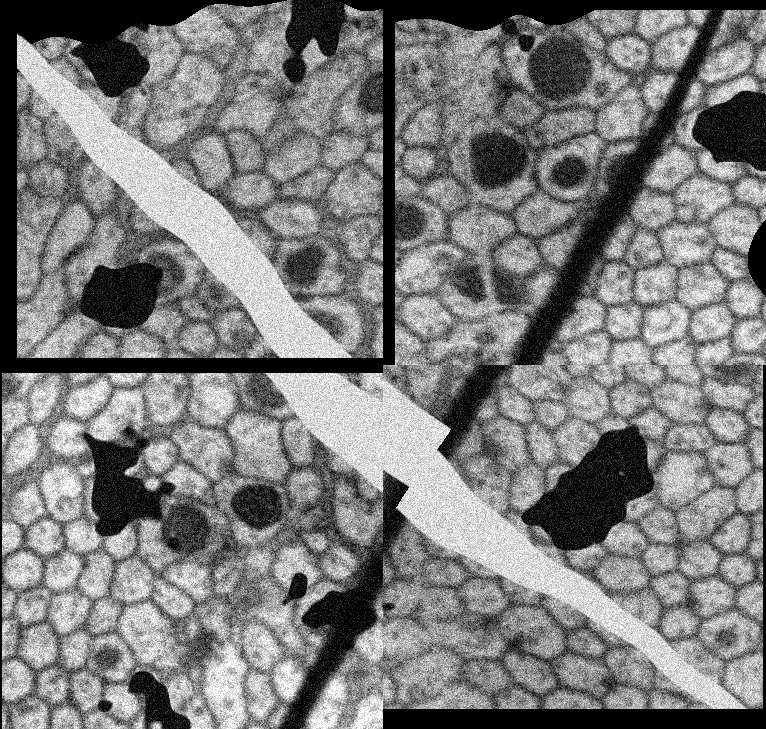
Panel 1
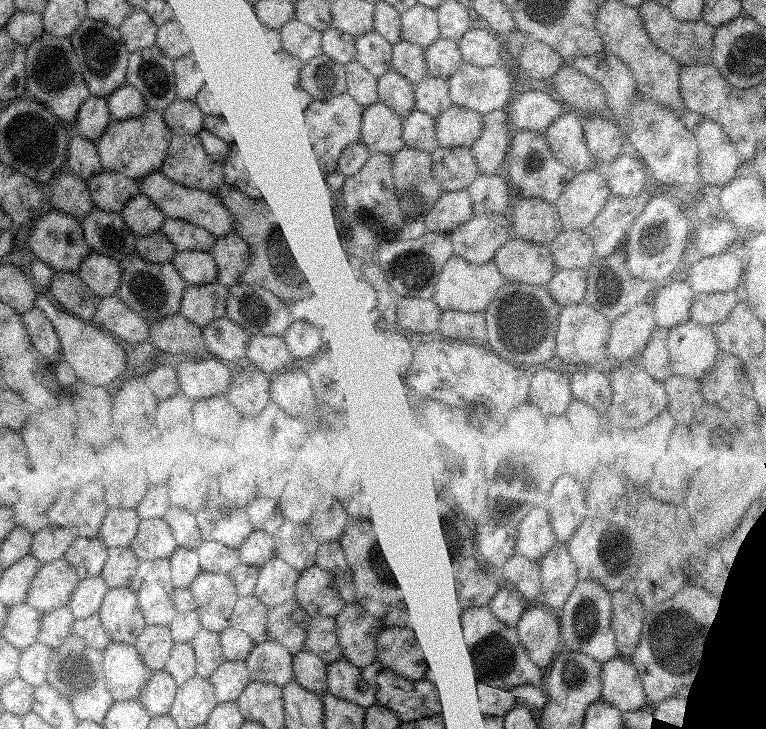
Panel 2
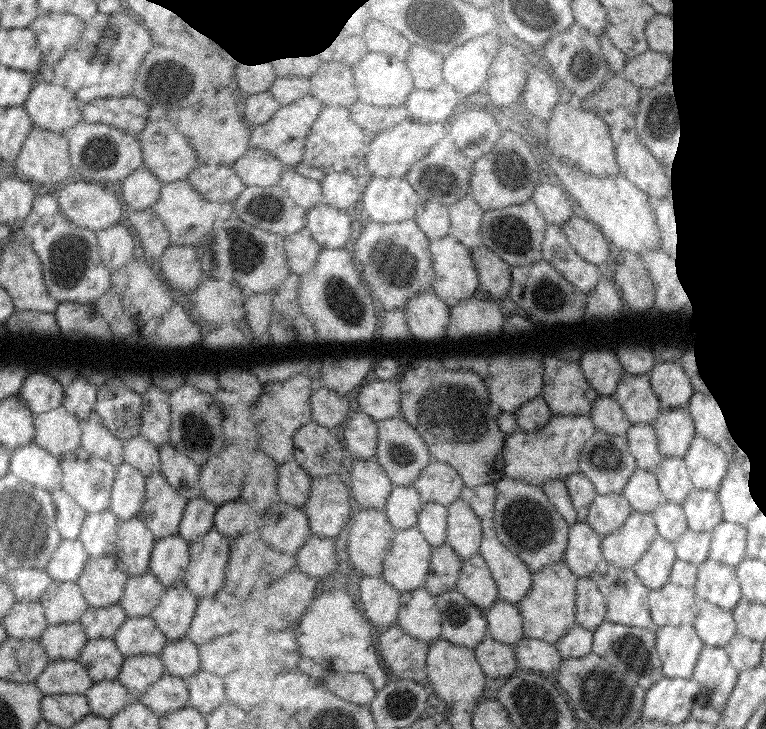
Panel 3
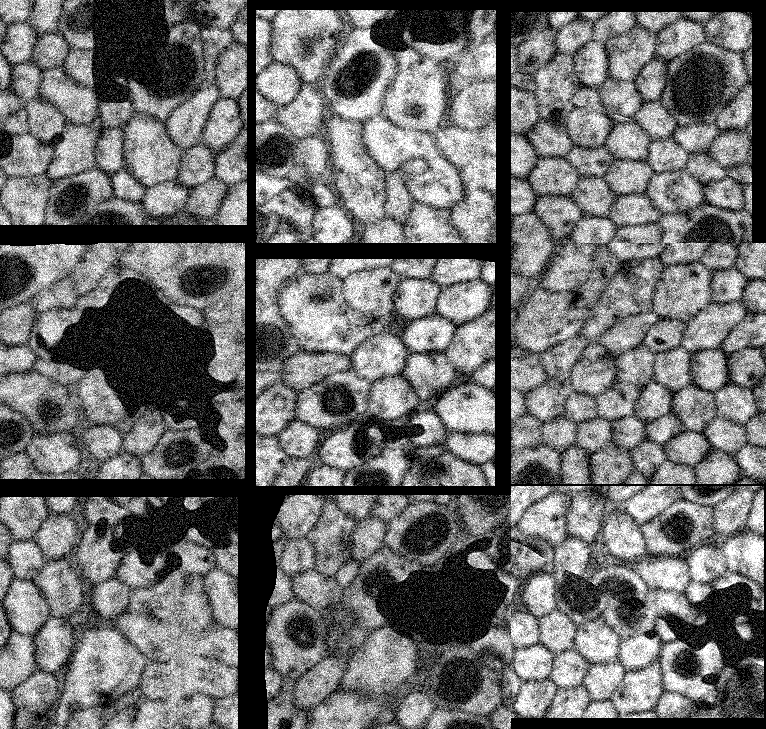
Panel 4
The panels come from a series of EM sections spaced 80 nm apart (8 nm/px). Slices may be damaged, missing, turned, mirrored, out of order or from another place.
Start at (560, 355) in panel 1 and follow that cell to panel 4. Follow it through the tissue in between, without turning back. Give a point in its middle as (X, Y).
(595, 373)

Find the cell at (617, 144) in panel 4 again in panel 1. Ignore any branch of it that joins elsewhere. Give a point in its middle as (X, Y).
(673, 590)

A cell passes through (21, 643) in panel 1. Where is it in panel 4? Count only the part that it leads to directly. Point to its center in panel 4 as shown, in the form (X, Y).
(12, 3)

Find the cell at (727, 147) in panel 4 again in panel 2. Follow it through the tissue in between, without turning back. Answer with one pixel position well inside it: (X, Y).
(15, 697)

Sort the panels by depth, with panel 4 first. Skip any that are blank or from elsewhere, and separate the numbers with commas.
4, 3, 2, 1

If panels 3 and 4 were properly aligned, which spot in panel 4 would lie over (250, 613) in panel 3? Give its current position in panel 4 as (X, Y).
(185, 639)

